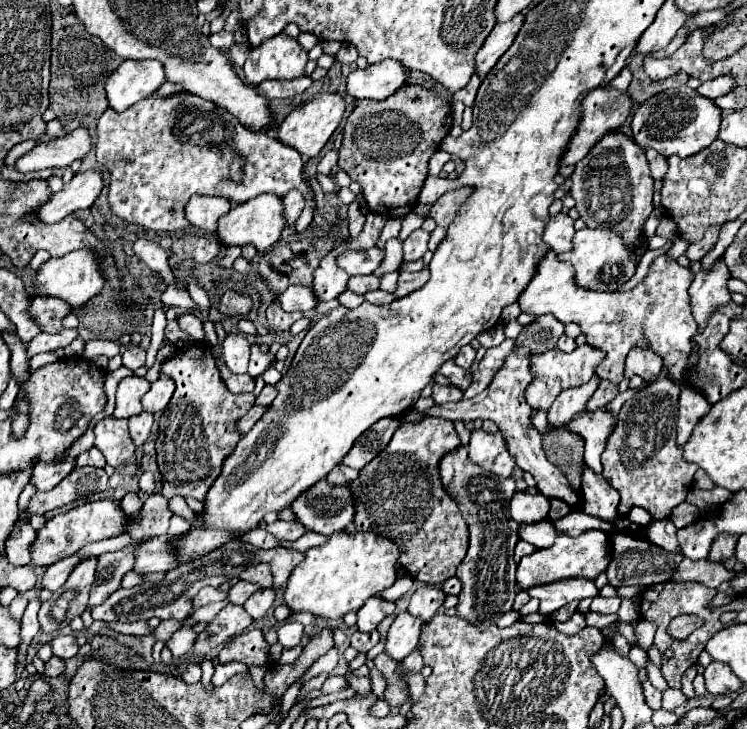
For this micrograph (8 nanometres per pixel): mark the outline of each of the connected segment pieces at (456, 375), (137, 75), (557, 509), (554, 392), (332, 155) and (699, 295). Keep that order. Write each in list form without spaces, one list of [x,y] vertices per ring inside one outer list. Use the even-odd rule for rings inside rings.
[[[447,361],[439,371],[441,371],[445,377],[449,377],[451,385],[455,385],[455,387],[461,389],[461,391],[465,391],[465,389],[471,385],[471,371],[457,367],[453,361]]]
[[[123,61],[107,79],[105,79],[105,93],[109,107],[117,113],[129,109],[141,99],[153,95],[161,85],[163,67],[155,61],[145,63],[131,63]]]
[[[551,499],[551,511],[549,511],[551,521],[565,517],[567,513],[571,513],[571,507],[567,507],[567,503],[561,503],[561,499]]]
[[[585,343],[581,347],[575,347],[571,353],[565,353],[561,349],[549,349],[541,355],[533,355],[531,359],[533,359],[531,371],[533,371],[535,379],[533,379],[531,387],[527,387],[527,395],[525,395],[527,403],[531,403],[533,409],[549,409],[561,391],[565,391],[569,387],[585,385],[595,375],[595,367],[605,359],[605,355],[603,355],[603,351],[587,347],[587,343]]]
[[[335,149],[330,150],[318,164],[317,173],[330,175],[332,167],[338,162],[338,158],[338,151]]]
[[[721,259],[715,261],[713,267],[701,269],[695,275],[689,295],[691,295],[691,307],[699,329],[703,329],[703,323],[707,323],[707,317],[711,315],[711,311],[715,311],[715,307],[731,301],[731,295],[727,289],[729,279],[731,279],[729,269]]]

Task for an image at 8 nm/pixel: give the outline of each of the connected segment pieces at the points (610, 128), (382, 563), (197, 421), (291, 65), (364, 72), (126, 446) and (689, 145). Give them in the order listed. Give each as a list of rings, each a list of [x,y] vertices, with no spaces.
[[[595,89],[595,91],[591,91],[591,95],[587,95],[587,99],[583,99],[583,123],[579,125],[575,139],[571,139],[571,147],[569,147],[567,155],[563,155],[561,165],[577,165],[595,147],[595,143],[601,141],[603,135],[621,129],[621,125],[625,123],[625,119],[631,113],[631,107],[633,107],[631,97],[625,91],[617,91],[617,89]]]
[[[371,531],[333,533],[323,545],[309,549],[305,559],[293,569],[285,587],[285,603],[293,611],[309,611],[327,619],[343,617],[349,611],[359,611],[369,597],[395,583],[395,567],[401,553],[403,549],[393,541]]]
[[[205,341],[193,343],[191,349],[181,347],[175,355],[163,361],[161,369],[177,385],[169,407],[163,409],[159,419],[159,437],[155,443],[157,465],[163,475],[161,493],[167,499],[181,495],[205,501],[211,483],[221,473],[223,461],[231,455],[241,439],[237,421],[253,407],[255,395],[235,395],[225,387],[211,347],[207,347]]]
[[[279,33],[259,47],[253,47],[243,73],[249,85],[257,87],[265,79],[297,79],[305,73],[307,51],[299,45],[297,39]]]
[[[393,59],[355,69],[347,79],[347,93],[355,99],[387,99],[409,83],[409,71]]]
[[[105,417],[97,421],[95,447],[105,455],[105,461],[111,467],[119,467],[127,463],[135,453],[135,445],[127,431],[127,419]]]
[[[683,85],[679,89],[663,91],[651,99],[647,99],[633,115],[633,139],[639,147],[651,147],[663,157],[679,155],[689,157],[703,149],[707,149],[719,133],[721,125],[721,107],[717,107],[711,99],[697,95],[695,89]]]

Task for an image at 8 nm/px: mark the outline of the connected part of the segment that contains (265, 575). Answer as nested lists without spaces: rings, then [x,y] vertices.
[[[259,563],[255,567],[247,567],[245,571],[239,573],[239,579],[243,581],[251,581],[251,583],[259,583],[261,587],[273,587],[273,575],[269,565]]]

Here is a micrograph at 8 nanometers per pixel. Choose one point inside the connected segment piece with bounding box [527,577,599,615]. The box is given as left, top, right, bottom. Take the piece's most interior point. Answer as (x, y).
(553, 595)

